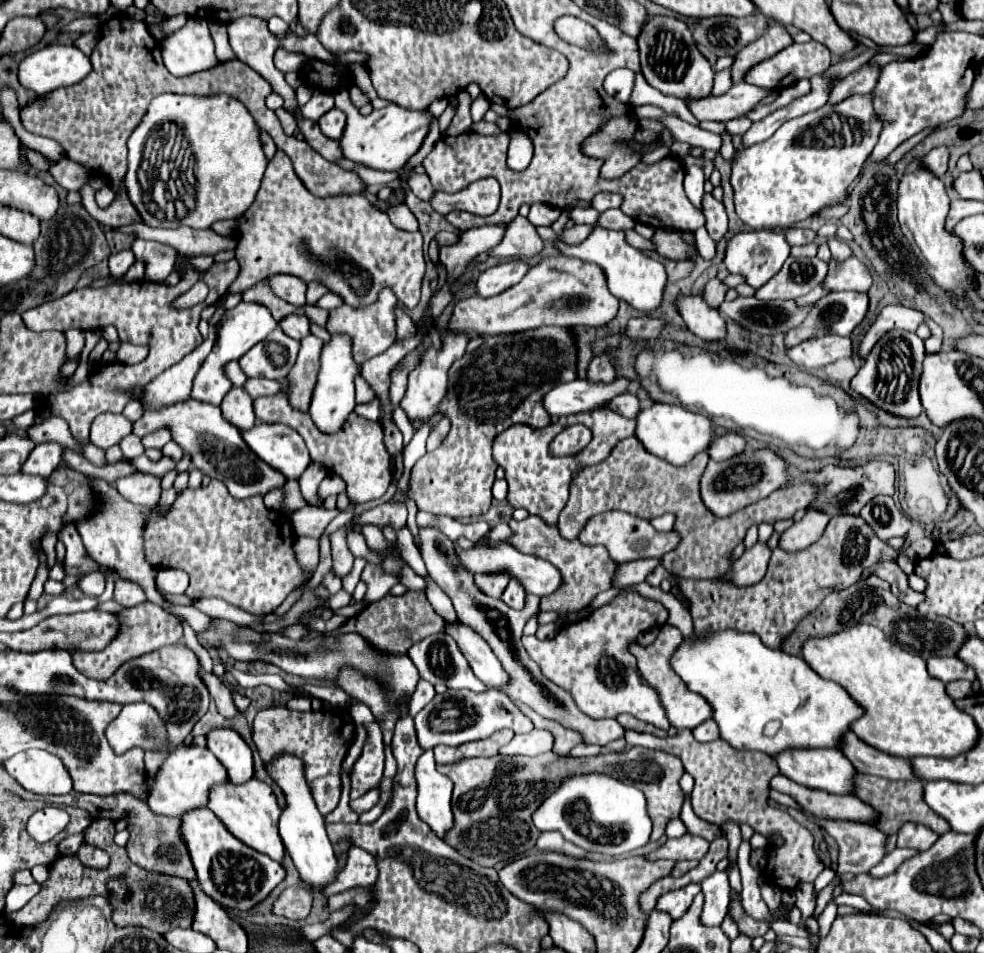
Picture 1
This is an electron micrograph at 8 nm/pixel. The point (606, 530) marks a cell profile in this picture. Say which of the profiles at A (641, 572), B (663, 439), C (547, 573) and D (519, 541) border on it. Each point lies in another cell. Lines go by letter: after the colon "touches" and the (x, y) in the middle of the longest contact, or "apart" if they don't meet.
A: touches (640, 559)
B: apart
C: apart
D: touches (609, 556)

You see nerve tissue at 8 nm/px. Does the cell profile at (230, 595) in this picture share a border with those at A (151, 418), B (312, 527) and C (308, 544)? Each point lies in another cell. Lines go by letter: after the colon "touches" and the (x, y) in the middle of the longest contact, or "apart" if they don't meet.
A: touches (231, 494)
B: touches (290, 525)
C: touches (298, 558)

